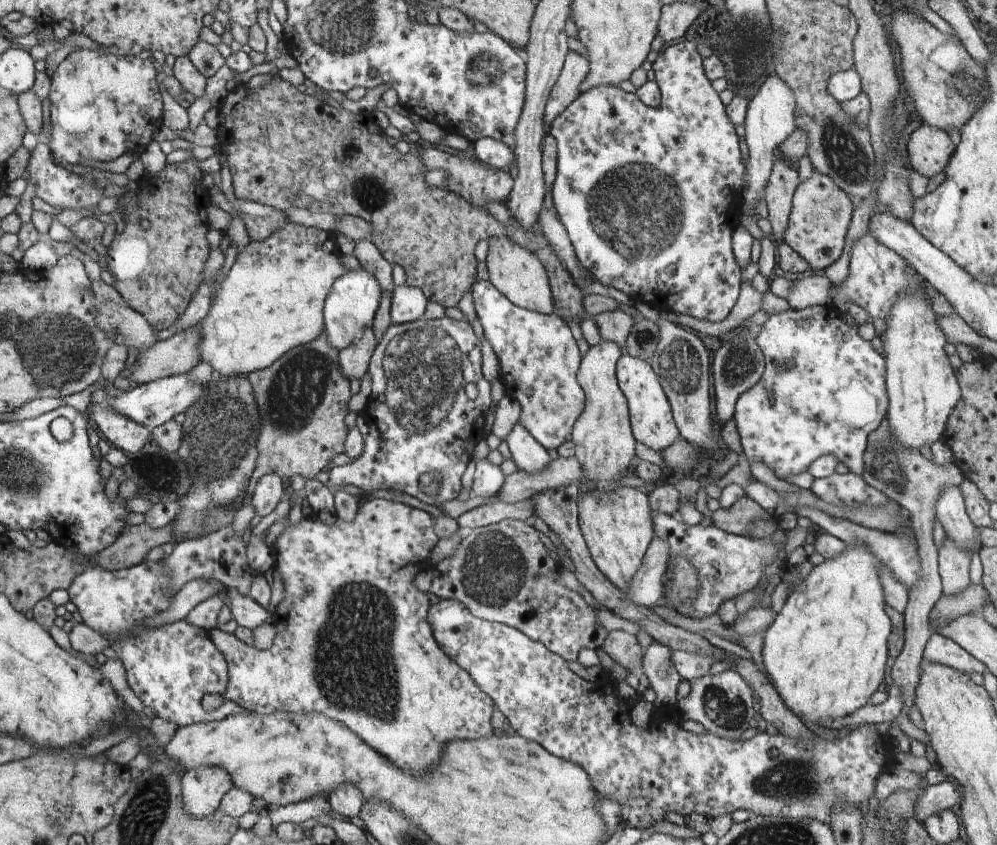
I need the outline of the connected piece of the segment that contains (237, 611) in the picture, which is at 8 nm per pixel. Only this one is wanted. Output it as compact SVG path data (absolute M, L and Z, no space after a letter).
M233 592L229 595L231 616L239 626L249 628L251 631L262 626L264 622L271 620L269 612L249 596Z

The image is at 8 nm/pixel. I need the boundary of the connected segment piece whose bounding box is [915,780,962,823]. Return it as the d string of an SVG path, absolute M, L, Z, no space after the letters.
M944 781L938 785L927 785L924 794L916 800L916 819L924 823L932 813L952 808L955 804L962 802L962 788Z

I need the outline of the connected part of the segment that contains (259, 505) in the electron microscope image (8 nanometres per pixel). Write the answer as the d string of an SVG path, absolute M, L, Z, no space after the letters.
M269 474L262 477L254 490L254 496L250 503L254 506L258 516L266 516L273 512L289 492L287 481L278 474Z

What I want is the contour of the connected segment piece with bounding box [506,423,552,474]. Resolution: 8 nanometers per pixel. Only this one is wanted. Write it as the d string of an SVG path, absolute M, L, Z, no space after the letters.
M518 423L512 432L506 436L506 442L510 448L511 456L518 469L528 474L538 474L552 465L550 456L540 443L526 430L525 426Z

